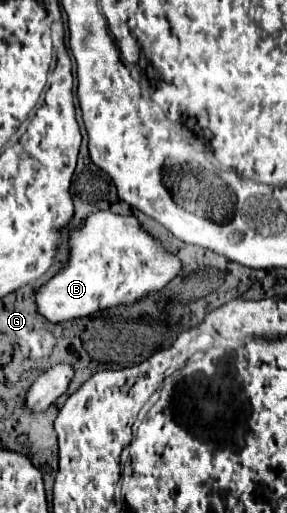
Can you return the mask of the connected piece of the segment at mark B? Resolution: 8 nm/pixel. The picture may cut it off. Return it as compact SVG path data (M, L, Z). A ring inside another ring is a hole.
M96 211L88 215L80 227L70 229L68 247L70 247L70 255L66 265L34 293L38 313L44 315L54 325L62 321L78 319L78 317L88 317L102 309L110 309L118 305L134 305L146 295L162 295L164 287L182 271L182 261L170 251L166 251L156 237L144 231L134 215L116 215L110 211Z

